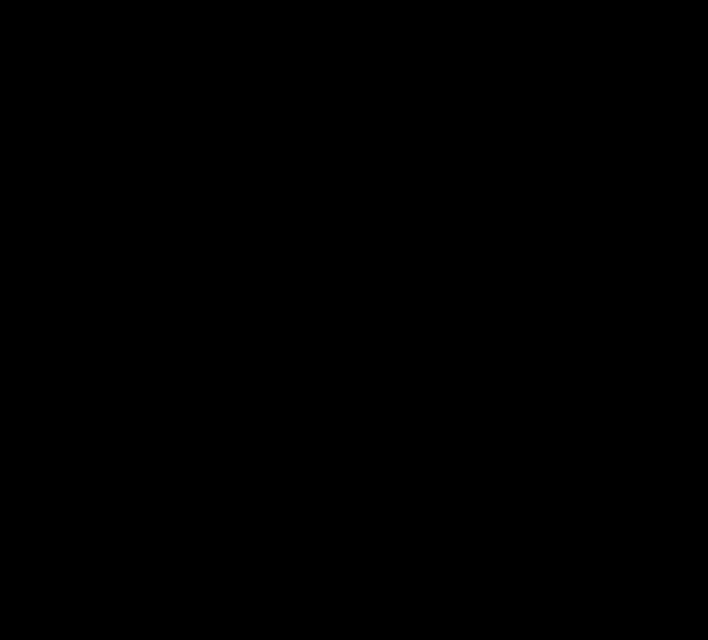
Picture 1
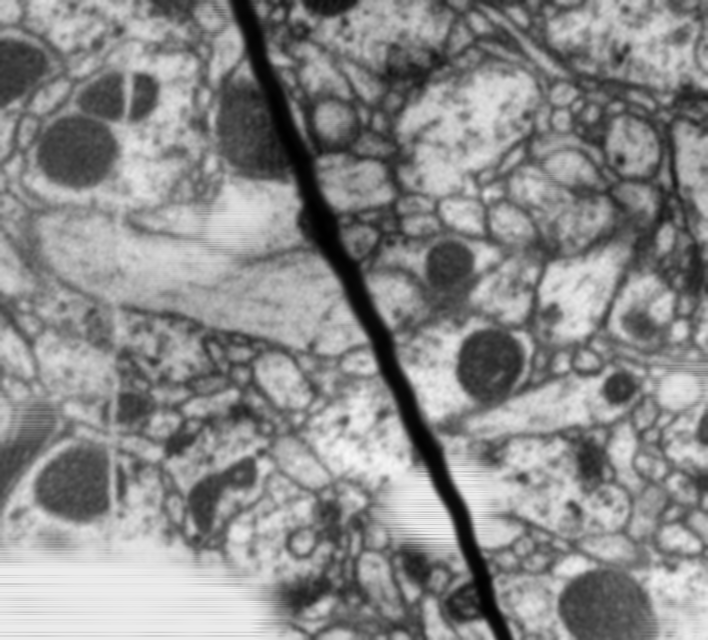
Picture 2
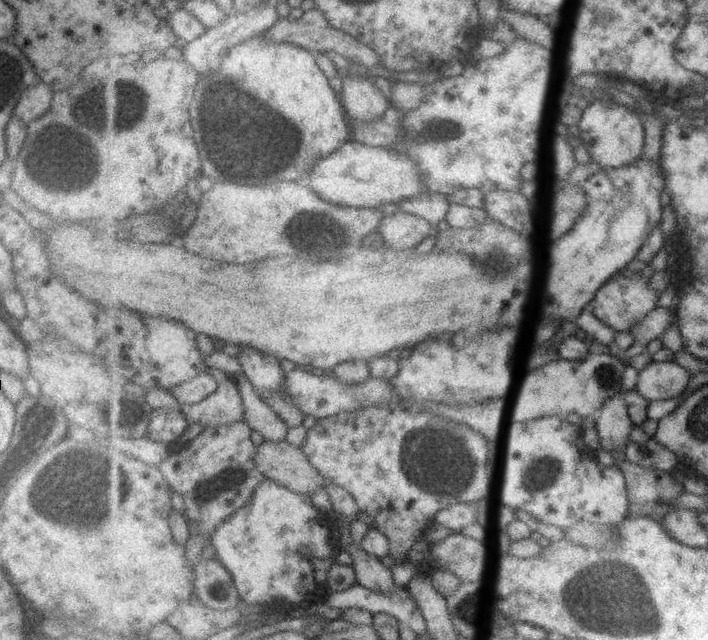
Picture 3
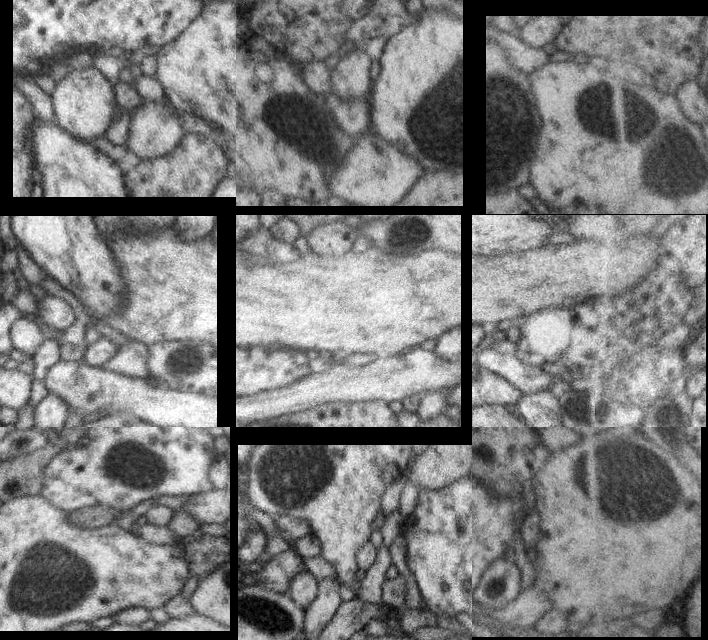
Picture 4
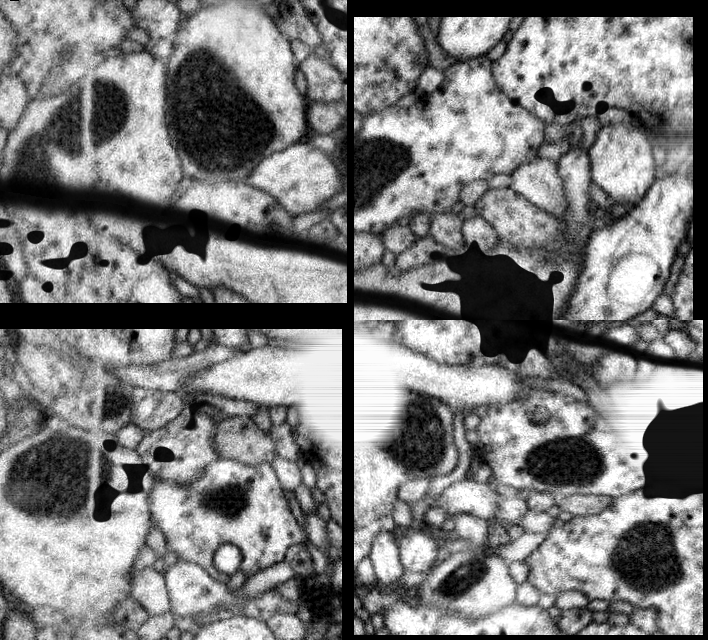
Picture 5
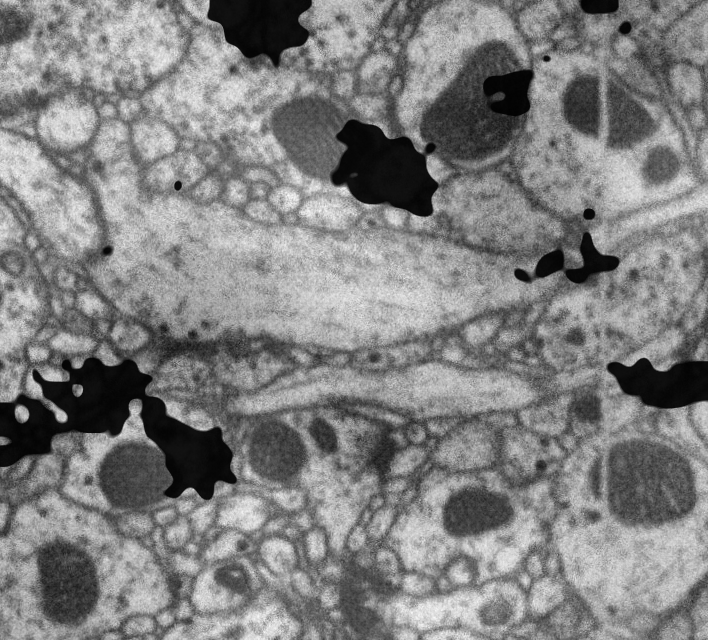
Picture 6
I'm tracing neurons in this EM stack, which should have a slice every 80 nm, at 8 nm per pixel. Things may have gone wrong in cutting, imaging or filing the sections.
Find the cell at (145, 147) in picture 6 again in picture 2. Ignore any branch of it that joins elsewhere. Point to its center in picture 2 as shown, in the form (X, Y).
(573, 168)

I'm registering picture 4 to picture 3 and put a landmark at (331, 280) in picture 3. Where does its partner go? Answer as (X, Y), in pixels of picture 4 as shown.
(389, 282)

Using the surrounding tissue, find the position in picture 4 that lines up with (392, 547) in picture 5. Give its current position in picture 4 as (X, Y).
(323, 577)

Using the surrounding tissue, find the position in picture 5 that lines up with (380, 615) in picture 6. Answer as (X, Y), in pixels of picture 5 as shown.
(308, 609)

